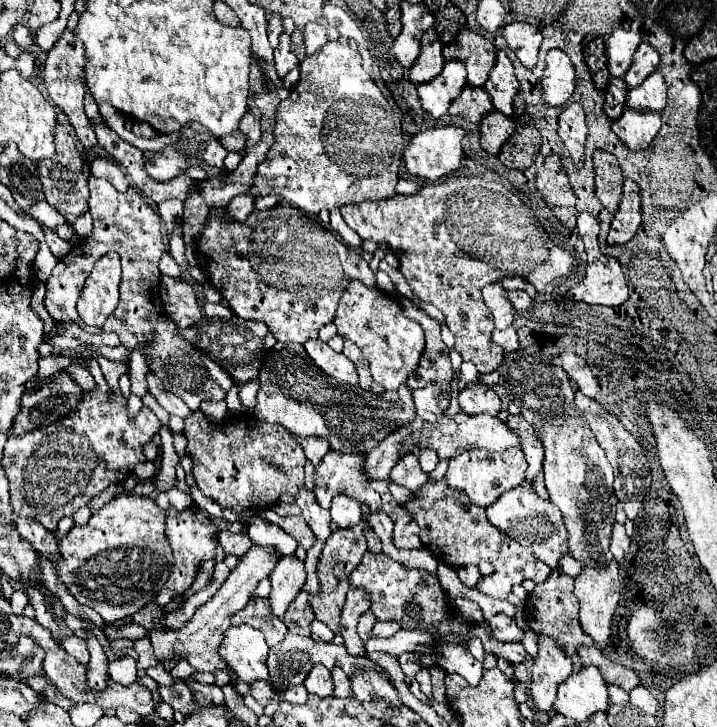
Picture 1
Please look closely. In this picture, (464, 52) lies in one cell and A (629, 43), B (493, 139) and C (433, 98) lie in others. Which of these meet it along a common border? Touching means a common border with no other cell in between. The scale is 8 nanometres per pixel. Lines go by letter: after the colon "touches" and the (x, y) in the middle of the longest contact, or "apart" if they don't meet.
A: apart
B: apart
C: touches (463, 65)

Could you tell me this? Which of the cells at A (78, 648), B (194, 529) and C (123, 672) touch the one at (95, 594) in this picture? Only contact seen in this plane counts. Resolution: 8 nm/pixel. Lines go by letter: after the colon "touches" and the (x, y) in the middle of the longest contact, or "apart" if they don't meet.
A: apart
B: touches (171, 553)
C: apart

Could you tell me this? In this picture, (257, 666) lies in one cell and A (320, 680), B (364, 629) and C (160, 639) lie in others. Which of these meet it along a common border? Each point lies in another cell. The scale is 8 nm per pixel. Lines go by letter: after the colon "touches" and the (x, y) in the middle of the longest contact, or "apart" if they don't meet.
A: apart
B: apart
C: touches (217, 648)

